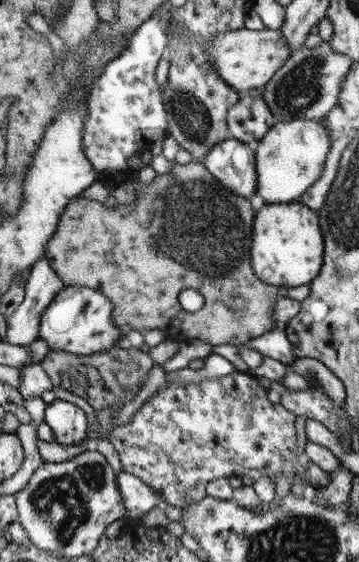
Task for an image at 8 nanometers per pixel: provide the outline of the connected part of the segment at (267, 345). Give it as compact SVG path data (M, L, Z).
M284 327L275 328L258 338L251 338L245 342L252 350L256 350L263 356L274 358L283 364L292 364L298 358L297 352L293 350L293 346L289 343Z

